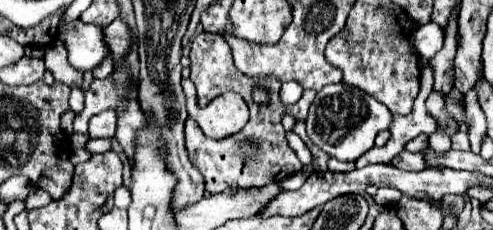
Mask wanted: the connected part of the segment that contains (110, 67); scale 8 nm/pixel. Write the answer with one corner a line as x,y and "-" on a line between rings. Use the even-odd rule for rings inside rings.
106,58
96,70
92,70
94,72
94,78
108,78
112,72
114,72
114,68
116,68
116,64
114,64
114,60
112,58

